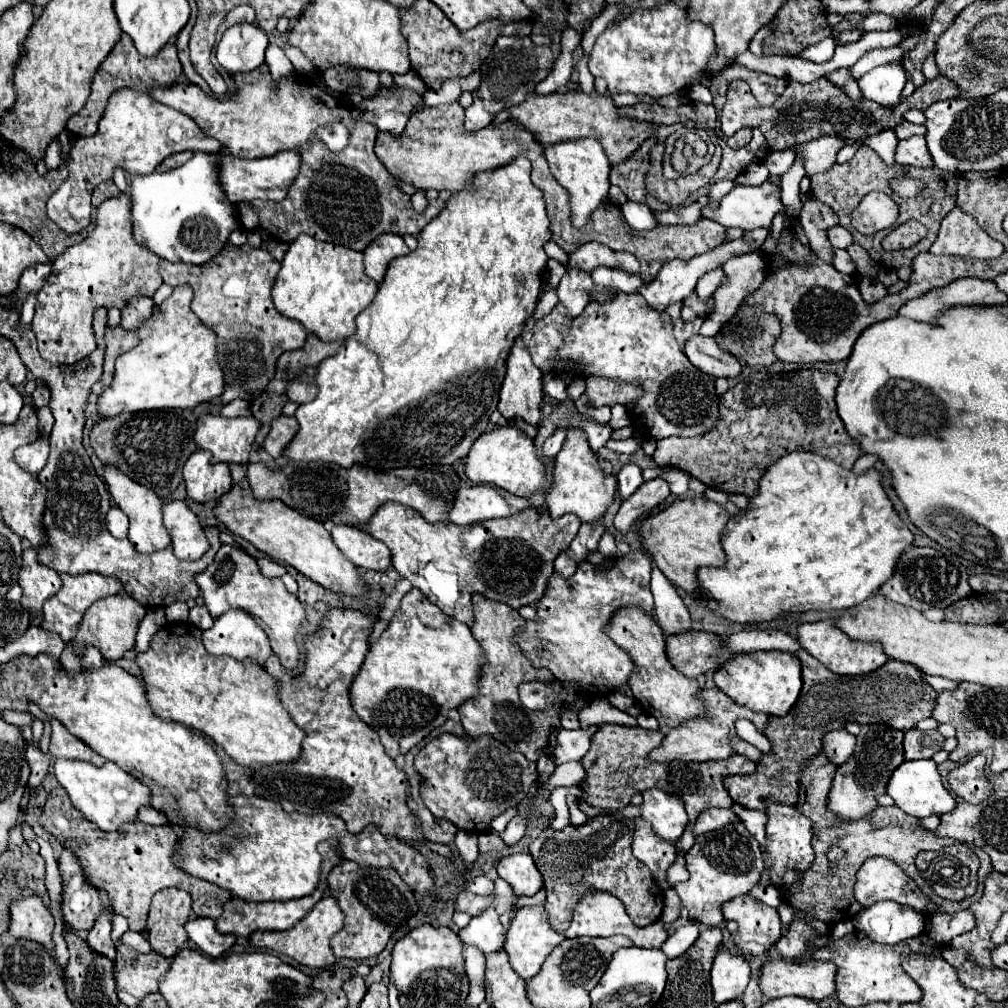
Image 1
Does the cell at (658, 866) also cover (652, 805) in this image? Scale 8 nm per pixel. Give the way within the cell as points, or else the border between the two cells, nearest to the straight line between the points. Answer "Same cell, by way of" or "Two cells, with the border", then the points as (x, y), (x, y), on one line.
Two cells, with the border (641, 816), (651, 824), (657, 837), (676, 844)

